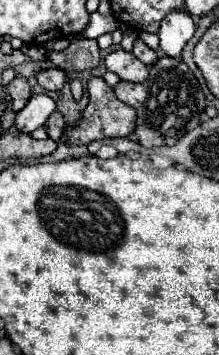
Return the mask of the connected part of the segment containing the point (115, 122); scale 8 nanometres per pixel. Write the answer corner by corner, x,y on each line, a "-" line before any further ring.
92,78
92,100
88,102
88,106
82,110
82,118
74,124
74,128
64,128
64,140
70,146
80,146
80,144
88,144
94,140
104,140
104,138
118,138
118,136
128,136
134,130
134,110
130,110
130,106
124,106
124,102
120,102
114,94
114,90
102,80
102,78

